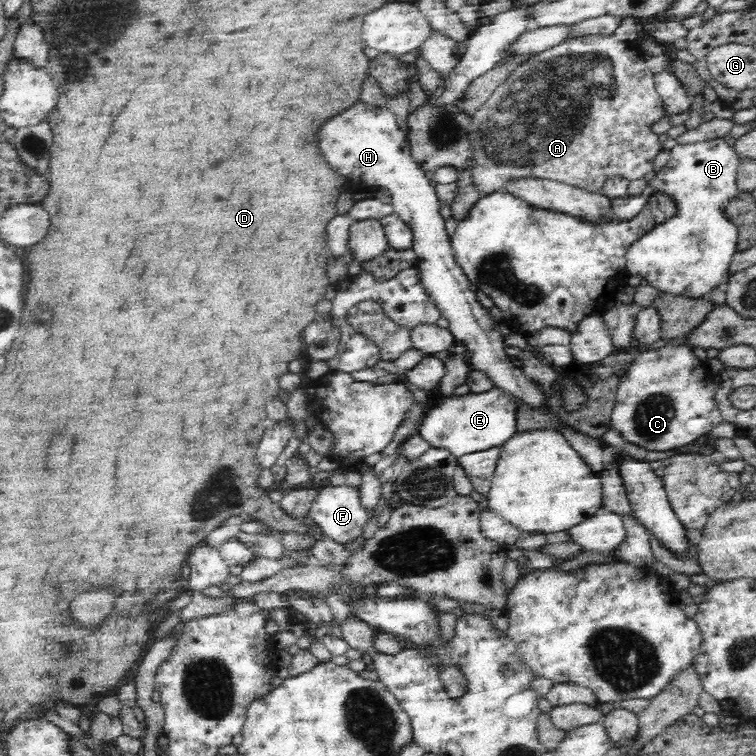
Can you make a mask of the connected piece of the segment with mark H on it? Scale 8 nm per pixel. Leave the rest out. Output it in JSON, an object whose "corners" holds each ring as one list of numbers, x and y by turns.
{"corners":[[358,101,352,108,348,108,348,112,342,112,340,116,336,116,334,120,328,120,322,128,322,132,318,134,318,142,320,142,320,150,324,152,326,160,330,162,330,166,339,172,345,178,352,178,352,184,358,184,359,188,365,186,386,187,391,192,390,202,393,204,393,212,396,213,409,227,412,229,412,250,416,252,417,260,414,264,416,268,420,285,432,298,433,303,441,316,449,322,449,332,452,332,456,344,464,345,468,350,468,361,472,369,484,371,486,376,490,377,494,387,501,388,510,394,513,394,522,403,538,409,539,406,545,406,548,399,544,397,544,391,540,389,538,384,532,382,532,379,526,377,524,371,517,367,508,355,505,345,505,336,499,331,499,326,506,324,504,319,496,320,492,318,490,310,480,306,480,302,476,300,476,290,472,282,468,281,468,277,464,275,464,271,460,268,456,259,453,246,446,233,444,218,440,215,442,206,440,199,437,197,434,186,430,185,430,181,411,154,408,147,407,135,398,127,398,122,392,112,386,108,371,105,363,101]]}

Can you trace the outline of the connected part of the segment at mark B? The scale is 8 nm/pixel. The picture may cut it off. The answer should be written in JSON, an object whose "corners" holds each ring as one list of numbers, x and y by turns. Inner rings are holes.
{"corners":[[715,138,696,144,677,143,671,148,670,158,665,167,656,173,652,180,646,183,641,194,626,197,616,197,610,200,612,218,628,220,634,218,642,210,648,198,654,192,665,192,678,205,678,212,662,224,657,224,652,230,644,233,627,252,625,273,646,279,648,285,661,293,686,296,686,298,705,298,713,289,724,288,729,280,728,266,732,256,736,254,736,238,738,229,724,215,724,210,739,193,737,185,737,168,739,156,734,147,728,145,724,138]]}

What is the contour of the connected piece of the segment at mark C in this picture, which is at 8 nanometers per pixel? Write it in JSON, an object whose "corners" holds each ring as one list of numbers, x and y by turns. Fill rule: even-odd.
{"corners":[[662,346,638,354,622,374,617,386,617,397,611,414,611,427,620,432,626,442,642,446,646,450,662,452,679,449,706,435,722,422,720,410,714,403,714,375,688,346]]}

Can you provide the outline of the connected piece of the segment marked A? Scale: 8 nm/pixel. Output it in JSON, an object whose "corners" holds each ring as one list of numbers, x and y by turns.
{"corners":[[614,34,610,36,581,36,561,42,555,47,532,55,527,61,517,66,510,77,503,84,496,87,492,96,489,96,488,100,481,104,471,120,468,133,471,135,471,140,473,140,472,176,477,191,482,192,482,194,504,192,503,184,508,182,508,178,512,176,530,176,532,178,556,180,576,188,586,189,588,192,598,193,608,176,623,176,628,180,640,180,648,172,652,172,652,162,664,148,658,136,650,131,650,126,654,122,658,122,667,112,664,111,664,103,655,89,655,75,647,65,647,56,636,45,637,43,630,44,618,41]]}

